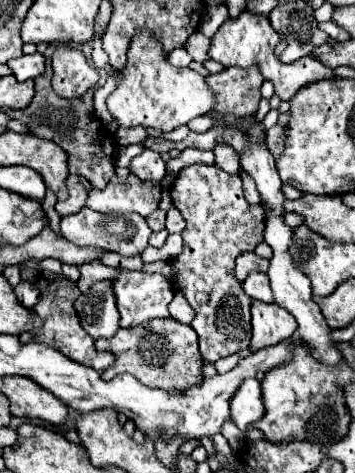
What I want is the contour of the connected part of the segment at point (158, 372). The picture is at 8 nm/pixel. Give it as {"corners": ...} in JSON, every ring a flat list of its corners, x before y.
{"corners":[[152,319,138,327,118,329,110,339,96,339,98,351,110,351,116,355,112,365,114,375,130,373,146,387,158,389,186,389,202,381,202,357,198,351,198,335,190,325,178,323,176,319]]}

